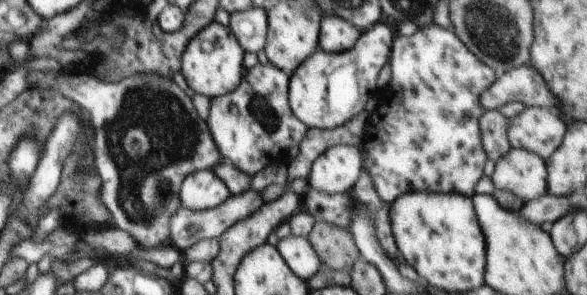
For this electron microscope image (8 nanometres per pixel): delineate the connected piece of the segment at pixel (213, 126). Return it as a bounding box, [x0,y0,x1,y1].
[206,62,308,175]

